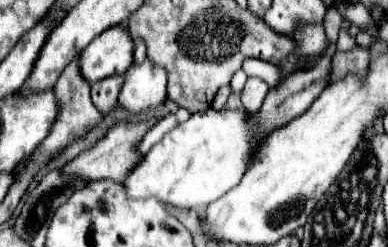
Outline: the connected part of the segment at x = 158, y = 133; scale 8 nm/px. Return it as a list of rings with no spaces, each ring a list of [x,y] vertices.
[[[180,108],[176,114],[168,114],[166,118],[162,118],[162,120],[160,120],[160,122],[158,122],[158,124],[144,136],[142,146],[140,146],[140,148],[142,148],[140,152],[146,154],[146,152],[148,152],[148,150],[150,150],[150,148],[152,148],[164,134],[166,134],[166,132],[170,132],[174,126],[178,126],[180,122],[184,122],[188,116],[190,116],[190,114],[188,114],[184,108]]]

